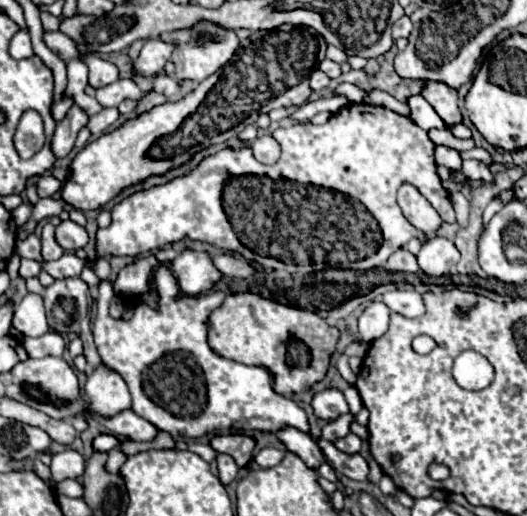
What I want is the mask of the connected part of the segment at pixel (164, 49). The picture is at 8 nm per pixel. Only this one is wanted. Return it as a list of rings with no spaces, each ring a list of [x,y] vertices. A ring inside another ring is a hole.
[[[148,39],[138,55],[138,59],[132,61],[132,71],[138,77],[156,77],[164,71],[166,61],[172,55],[174,45],[164,43],[160,39]]]

